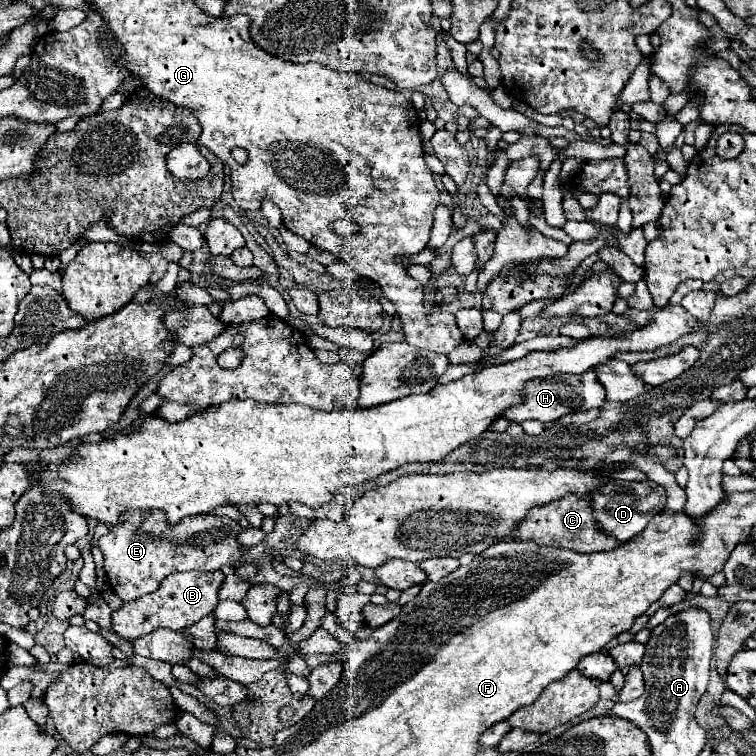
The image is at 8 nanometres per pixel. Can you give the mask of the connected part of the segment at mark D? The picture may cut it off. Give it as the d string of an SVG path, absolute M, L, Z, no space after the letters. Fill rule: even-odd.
M651 480L609 482L601 486L599 490L595 490L593 494L593 506L595 506L595 516L599 526L621 542L627 542L629 538L637 536L647 526L647 522L665 508L665 502L667 502L665 488L657 486Z

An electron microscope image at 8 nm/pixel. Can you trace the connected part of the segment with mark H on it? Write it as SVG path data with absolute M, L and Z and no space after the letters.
M587 370L581 376L571 378L569 382L563 382L563 376L549 376L549 378L533 378L525 384L525 398L521 404L509 406L503 410L503 418L513 420L513 422L525 422L525 420L539 420L539 422L553 422L569 412L579 412L579 410L591 410L591 408L601 408L605 404L605 390L597 382L595 372Z

